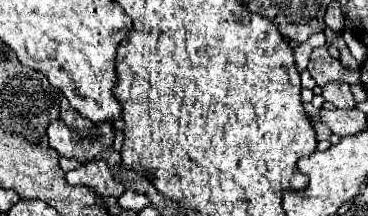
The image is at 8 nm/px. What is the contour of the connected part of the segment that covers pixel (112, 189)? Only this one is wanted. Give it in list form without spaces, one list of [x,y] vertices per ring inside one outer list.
[[[92,160],[82,164],[78,170],[66,172],[66,180],[70,186],[86,186],[98,196],[120,196],[124,192],[124,186],[114,180],[114,176],[108,170],[108,164],[104,160]]]

